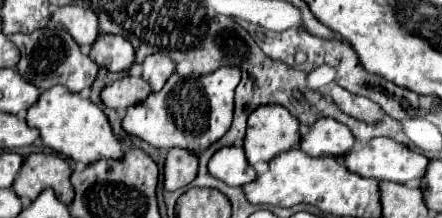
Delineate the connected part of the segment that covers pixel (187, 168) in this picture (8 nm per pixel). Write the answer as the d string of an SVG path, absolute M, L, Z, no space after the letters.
M171 148L165 160L165 188L179 190L189 186L199 170L199 158L185 148Z

